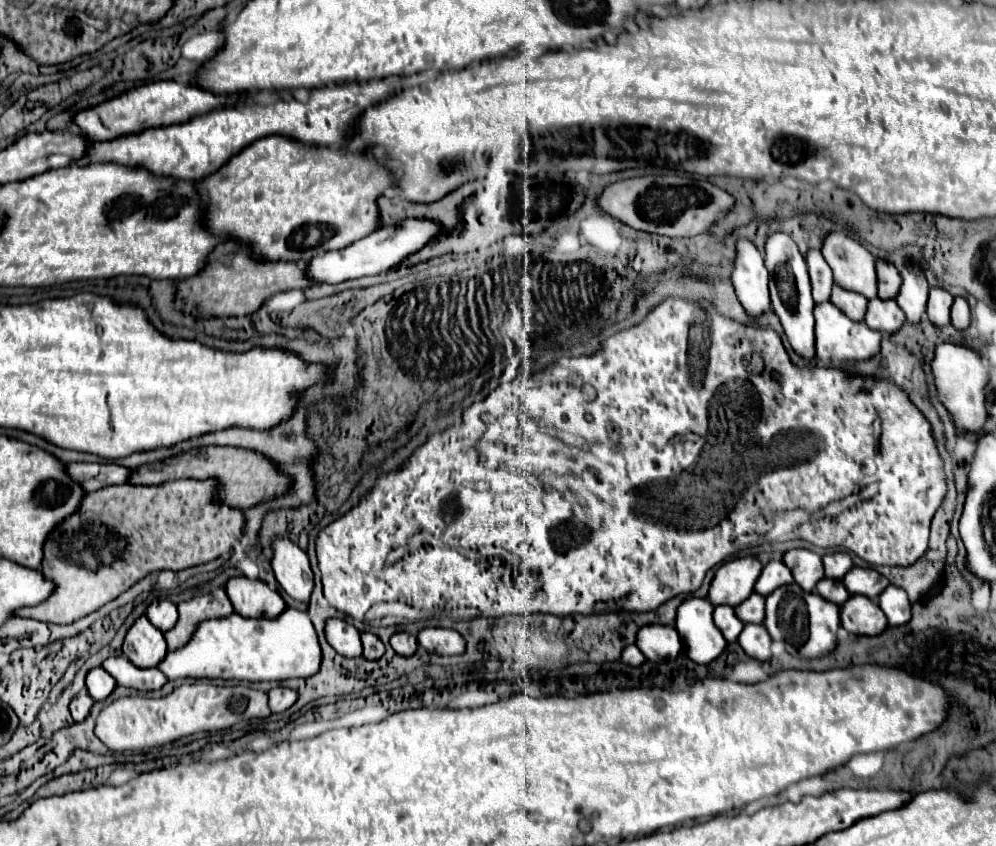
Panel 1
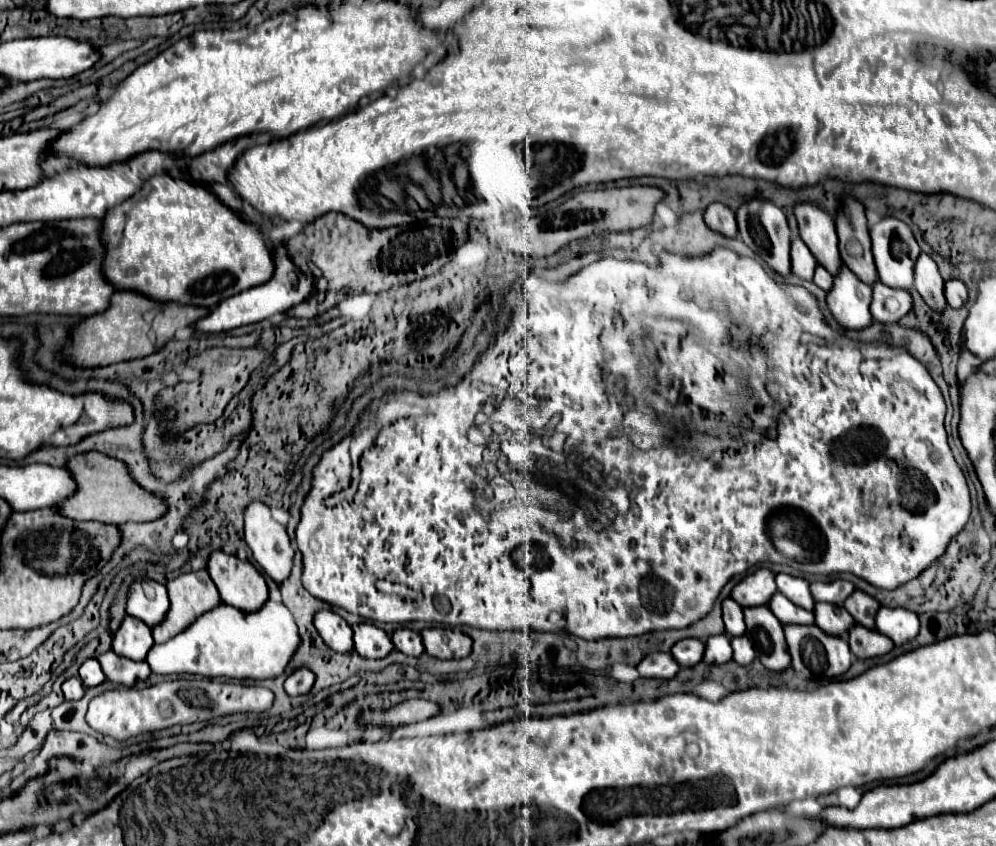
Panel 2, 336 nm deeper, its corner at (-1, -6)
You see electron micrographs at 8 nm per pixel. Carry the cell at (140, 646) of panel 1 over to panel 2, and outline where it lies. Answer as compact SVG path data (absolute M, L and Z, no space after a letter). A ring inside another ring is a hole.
M127 616L113 638L113 652L129 660L143 660L153 646L151 628L145 622Z

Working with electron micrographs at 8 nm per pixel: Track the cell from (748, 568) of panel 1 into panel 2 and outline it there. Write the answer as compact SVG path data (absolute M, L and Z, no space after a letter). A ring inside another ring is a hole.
M759 568L753 574L745 576L731 590L731 598L743 608L745 606L761 606L761 604L767 604L775 592L777 592L775 574L769 568Z

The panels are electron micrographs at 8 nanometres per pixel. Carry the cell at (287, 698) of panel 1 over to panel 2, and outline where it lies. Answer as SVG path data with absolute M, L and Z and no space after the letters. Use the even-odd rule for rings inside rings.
M299 668L285 680L285 692L289 696L303 696L311 690L313 682L315 682L315 674L307 668Z

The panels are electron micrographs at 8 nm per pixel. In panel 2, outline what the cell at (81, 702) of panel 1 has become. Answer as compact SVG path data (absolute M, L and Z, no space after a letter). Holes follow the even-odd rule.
M75 676L75 678L69 678L69 680L63 684L63 694L65 694L65 700L83 698L85 686L83 686L83 682L81 682L77 676Z

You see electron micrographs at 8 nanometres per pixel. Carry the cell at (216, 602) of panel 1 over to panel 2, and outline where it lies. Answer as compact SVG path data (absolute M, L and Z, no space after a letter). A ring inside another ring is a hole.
M199 570L199 572L189 572L189 574L181 574L179 578L167 582L167 590L169 590L169 600L171 600L171 608L167 612L167 618L153 628L153 640L155 644L163 644L167 640L171 640L173 636L177 636L179 632L183 632L187 626L191 626L201 614L217 608L217 604L221 604L217 586L213 584L211 576L207 570Z

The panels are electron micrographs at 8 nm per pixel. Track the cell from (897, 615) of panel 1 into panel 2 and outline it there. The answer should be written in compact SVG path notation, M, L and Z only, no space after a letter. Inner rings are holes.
M881 606L875 620L877 620L877 630L889 636L895 642L895 646L913 640L919 632L919 618L907 608Z

